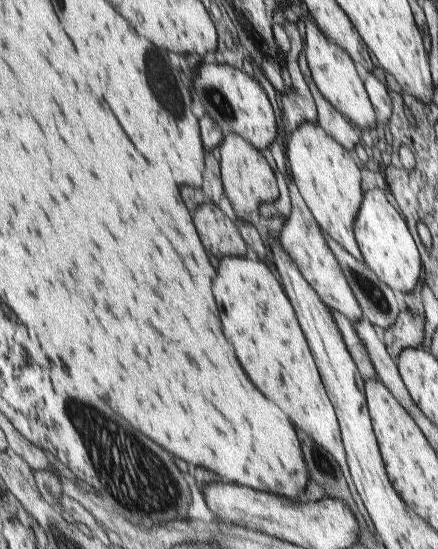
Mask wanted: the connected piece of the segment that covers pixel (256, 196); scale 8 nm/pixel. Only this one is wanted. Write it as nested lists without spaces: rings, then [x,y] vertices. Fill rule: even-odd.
[[[240,134],[224,136],[219,146],[221,154],[220,173],[224,193],[227,196],[235,215],[239,220],[251,224],[252,212],[258,212],[263,203],[275,202],[279,198],[275,174],[269,166],[269,162],[263,158],[260,150],[248,140],[241,138]]]

